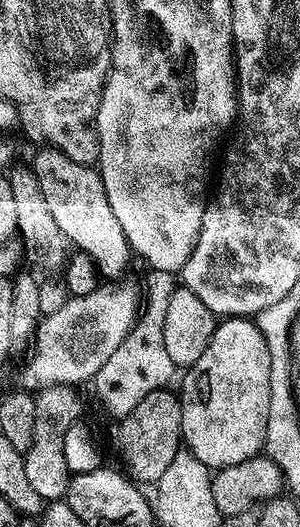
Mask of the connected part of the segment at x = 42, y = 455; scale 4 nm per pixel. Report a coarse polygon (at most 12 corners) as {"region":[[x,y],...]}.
{"region":[[74,386],[34,394],[34,440],[23,454],[42,501],[64,500],[63,437],[80,420]]}

